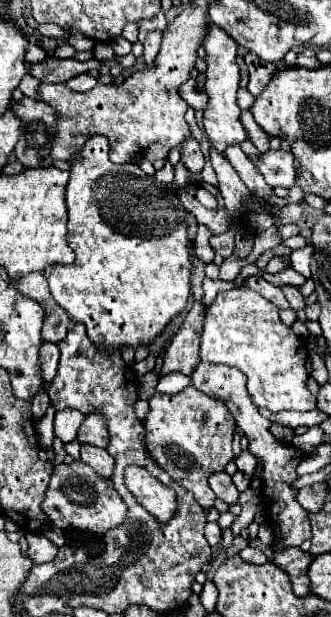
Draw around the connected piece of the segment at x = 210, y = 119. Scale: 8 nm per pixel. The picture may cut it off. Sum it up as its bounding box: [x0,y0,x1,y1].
[202,24,248,152]

